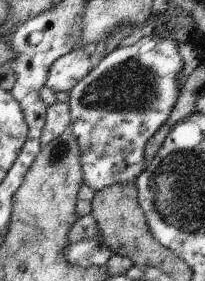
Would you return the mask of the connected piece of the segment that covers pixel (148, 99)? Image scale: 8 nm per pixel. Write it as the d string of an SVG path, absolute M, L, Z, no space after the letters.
M150 34L149 36L142 38L133 46L114 50L94 68L94 71L92 71L83 82L80 82L79 85L71 91L71 99L69 102L71 103L73 113L72 128L78 136L83 151L85 180L88 185L94 187L97 193L116 183L137 183L137 179L144 173L144 171L146 171L147 167L143 166L144 161L146 161L146 147L148 147L152 135L154 135L154 133L166 123L168 117L170 117L170 112L174 109L174 105L176 105L177 101L176 99L178 99L178 95L181 93L181 83L184 83L183 69L185 68L185 63L183 56L181 56L179 52L179 45L180 43L176 43L172 38L168 39L163 38L162 36L157 36L156 34Z

